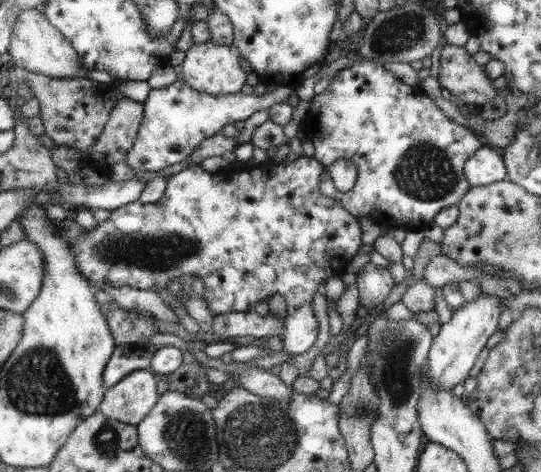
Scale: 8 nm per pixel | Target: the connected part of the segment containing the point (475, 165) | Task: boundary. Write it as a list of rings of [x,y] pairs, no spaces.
[[[488,144],[476,150],[471,159],[467,160],[463,170],[464,179],[468,180],[470,187],[492,185],[507,178],[502,158]]]

